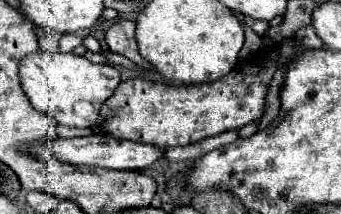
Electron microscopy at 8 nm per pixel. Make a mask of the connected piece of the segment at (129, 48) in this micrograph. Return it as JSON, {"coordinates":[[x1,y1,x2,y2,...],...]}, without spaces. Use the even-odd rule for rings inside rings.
{"coordinates":[[119,21,119,23,113,23,109,27,109,31,105,33,105,43,107,43,109,51,125,55,127,59,143,65,145,69,151,69,151,65,147,61,143,61,143,57,139,55,133,35,135,35,135,23,133,21]]}

